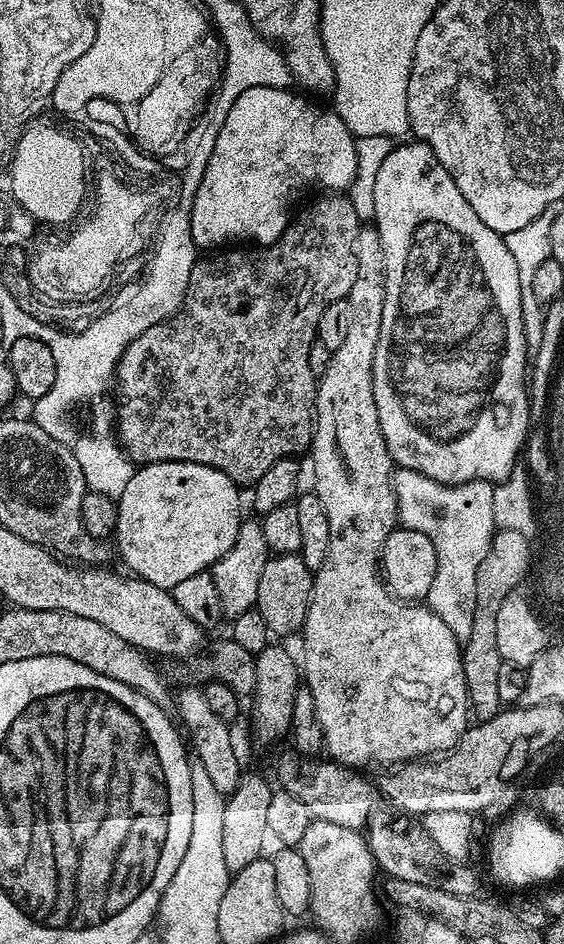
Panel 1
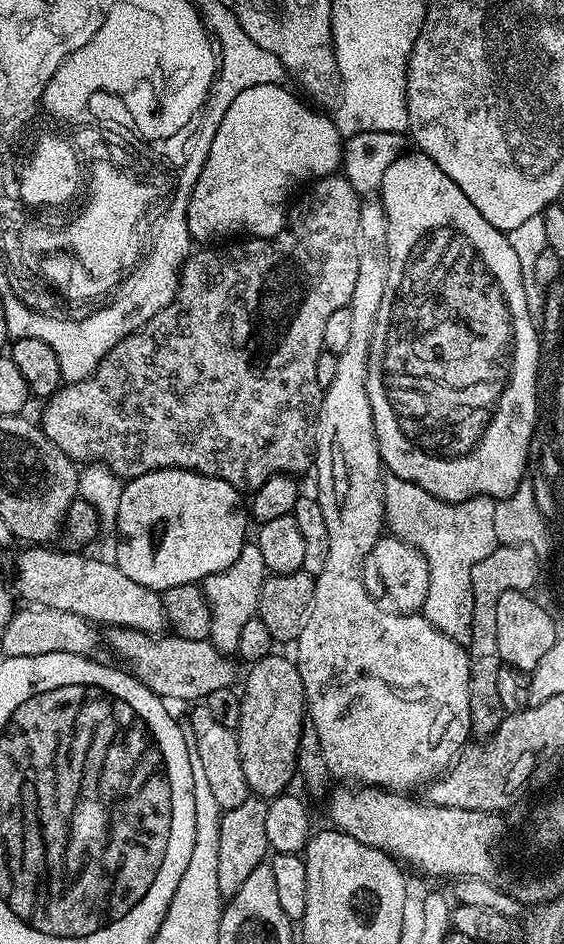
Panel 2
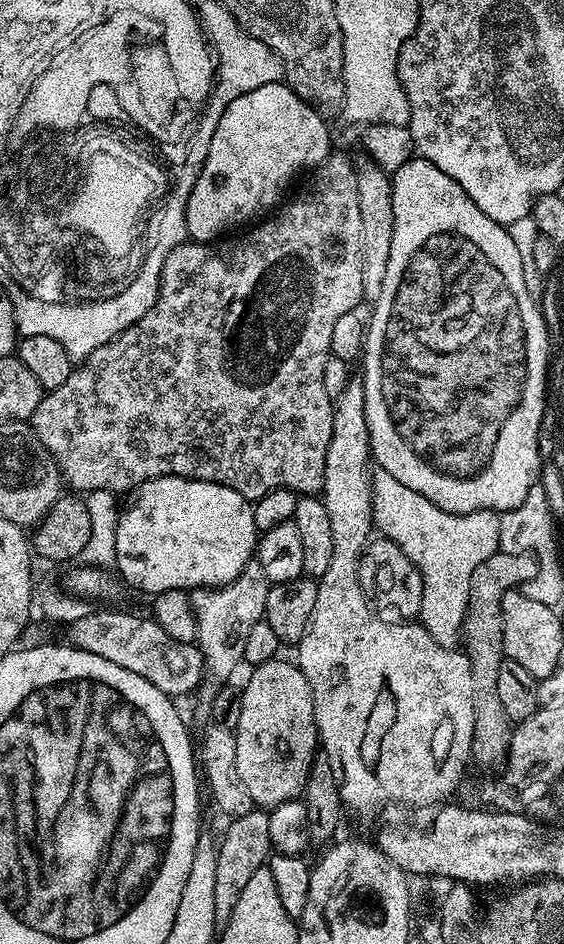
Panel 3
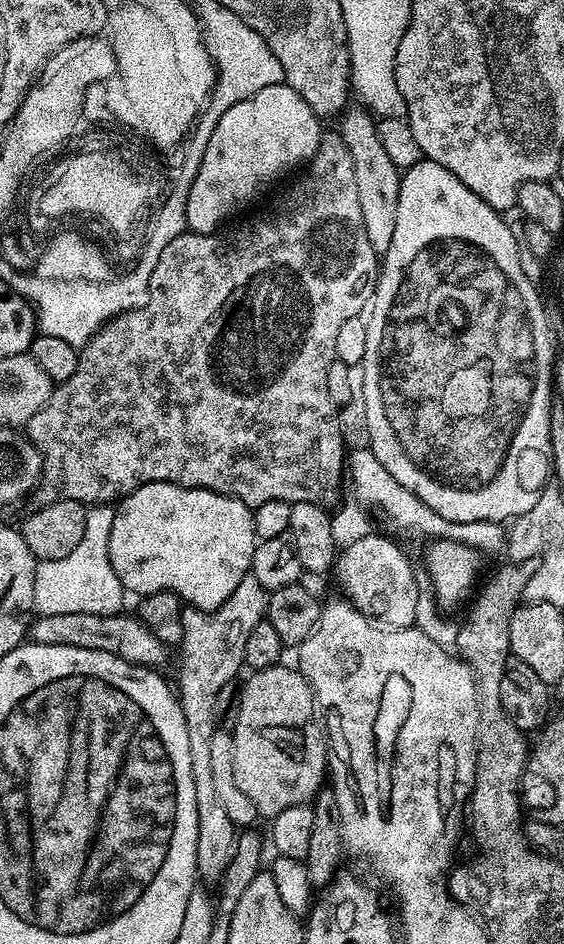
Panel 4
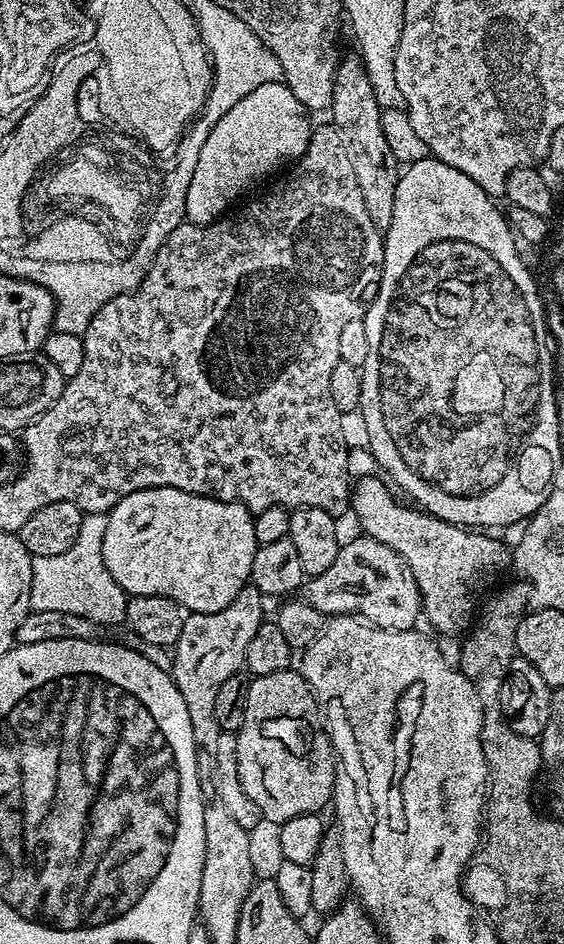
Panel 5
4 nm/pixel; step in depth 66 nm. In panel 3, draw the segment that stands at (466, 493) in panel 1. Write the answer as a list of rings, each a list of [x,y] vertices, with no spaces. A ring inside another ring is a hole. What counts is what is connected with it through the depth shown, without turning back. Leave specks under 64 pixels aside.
[[[373,467],[372,522],[385,540],[393,540],[402,549],[423,580],[422,606],[418,617],[421,627],[444,648],[456,648],[462,638],[469,582],[474,570],[500,549],[499,513],[486,511],[446,512],[434,506],[430,498],[402,486],[386,470]]]

